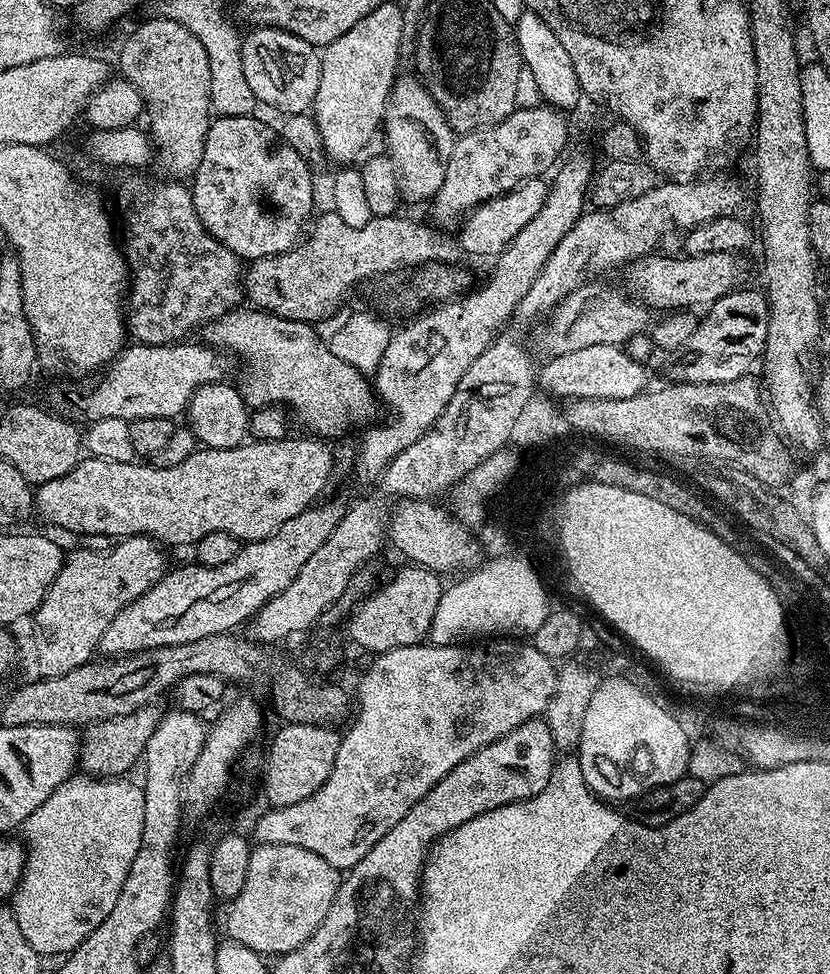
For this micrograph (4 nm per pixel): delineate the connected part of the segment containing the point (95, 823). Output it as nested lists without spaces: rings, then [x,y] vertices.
[[[73,774],[66,782],[62,782],[62,786],[58,786],[58,790],[54,790],[54,794],[49,800],[42,802],[42,806],[38,806],[38,810],[34,810],[34,814],[30,814],[30,818],[26,818],[26,822],[22,826],[22,833],[24,832],[25,836],[23,839],[26,841],[24,873],[11,897],[10,907],[16,916],[18,930],[22,930],[26,942],[30,942],[30,946],[40,957],[57,956],[60,958],[73,952],[104,921],[106,914],[110,914],[110,910],[114,910],[114,906],[118,902],[118,894],[122,894],[122,886],[130,874],[130,866],[138,854],[140,844],[143,843],[145,806],[146,798],[143,787],[139,783],[131,784],[128,778],[93,778],[87,774]]]

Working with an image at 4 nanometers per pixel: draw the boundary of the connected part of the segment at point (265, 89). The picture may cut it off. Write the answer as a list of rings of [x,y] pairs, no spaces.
[[[259,26],[251,29],[252,33],[245,35],[240,42],[242,54],[242,70],[246,73],[246,82],[250,90],[254,90],[257,101],[276,112],[285,112],[285,117],[300,113],[307,113],[312,107],[314,98],[318,94],[320,81],[321,53],[310,43],[281,28],[262,28]]]

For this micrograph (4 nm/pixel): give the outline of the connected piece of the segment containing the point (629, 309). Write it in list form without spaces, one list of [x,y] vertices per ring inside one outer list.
[[[585,282],[560,301],[547,317],[548,329],[544,332],[544,348],[549,357],[568,351],[585,349],[586,346],[615,344],[627,345],[632,337],[649,327],[649,309],[631,295],[619,292],[608,284]]]

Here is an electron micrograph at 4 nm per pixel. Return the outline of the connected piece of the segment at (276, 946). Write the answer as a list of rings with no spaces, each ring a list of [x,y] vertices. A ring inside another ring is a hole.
[[[256,844],[248,853],[246,882],[242,890],[223,905],[224,932],[228,935],[225,937],[231,943],[246,946],[265,958],[279,958],[286,952],[292,952],[308,941],[318,926],[322,926],[322,918],[326,918],[334,902],[341,879],[341,869],[330,866],[326,858],[318,858],[318,854],[310,850],[302,850],[302,846]]]

